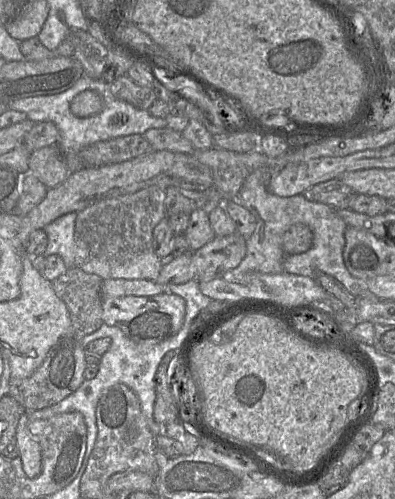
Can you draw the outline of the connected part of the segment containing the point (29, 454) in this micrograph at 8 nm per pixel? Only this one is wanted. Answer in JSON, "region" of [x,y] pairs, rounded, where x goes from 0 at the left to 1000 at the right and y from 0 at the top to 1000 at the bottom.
{"region":[[[71,826],[48,840],[41,858],[41,880],[58,942],[73,960],[91,958],[104,948],[106,918],[99,888],[86,880],[71,858]]]}

